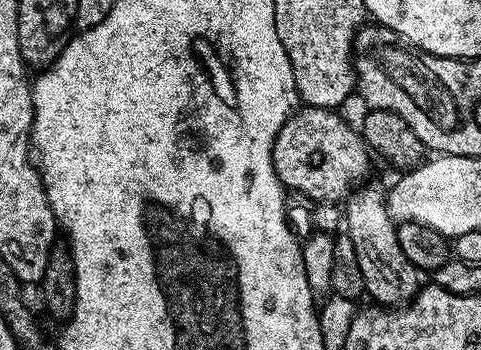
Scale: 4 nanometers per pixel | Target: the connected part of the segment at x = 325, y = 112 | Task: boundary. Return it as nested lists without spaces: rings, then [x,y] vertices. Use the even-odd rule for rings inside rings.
[[[304,106],[293,112],[282,130],[278,130],[272,147],[272,161],[285,189],[305,192],[314,202],[328,201],[339,205],[353,185],[360,186],[367,181],[364,179],[373,160],[370,149],[359,131],[355,127],[348,128],[340,114],[331,108]]]

